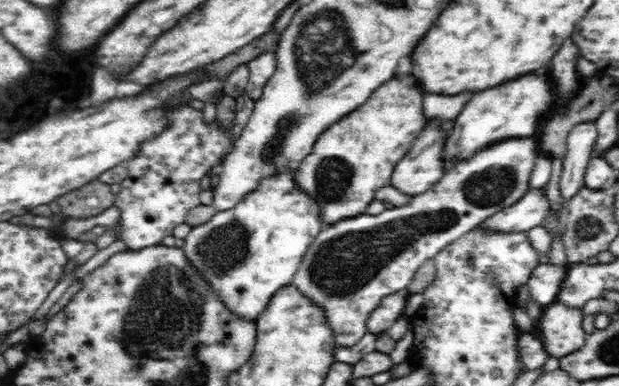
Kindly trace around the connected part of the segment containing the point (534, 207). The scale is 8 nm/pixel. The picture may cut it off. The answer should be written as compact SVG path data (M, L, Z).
M529 189L514 205L492 215L482 228L486 232L522 233L538 227L548 219L552 211L545 189Z

